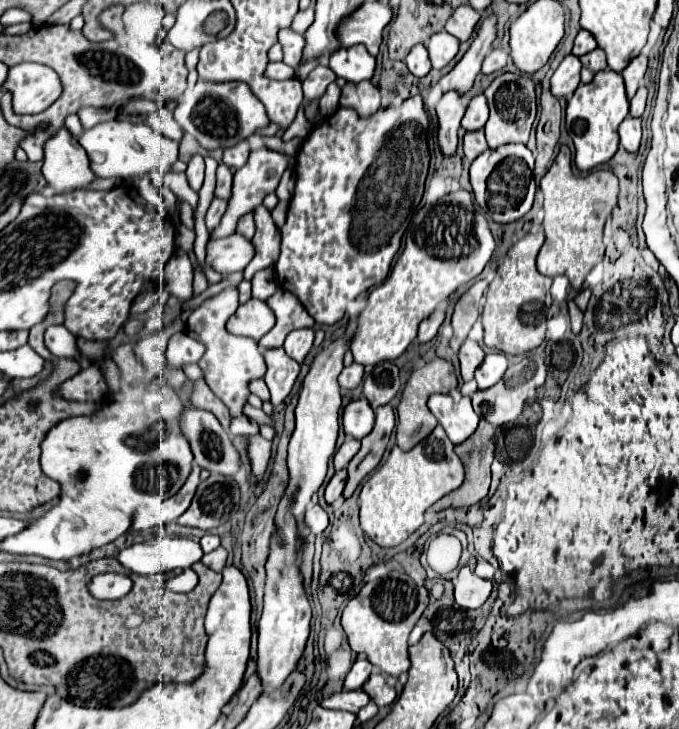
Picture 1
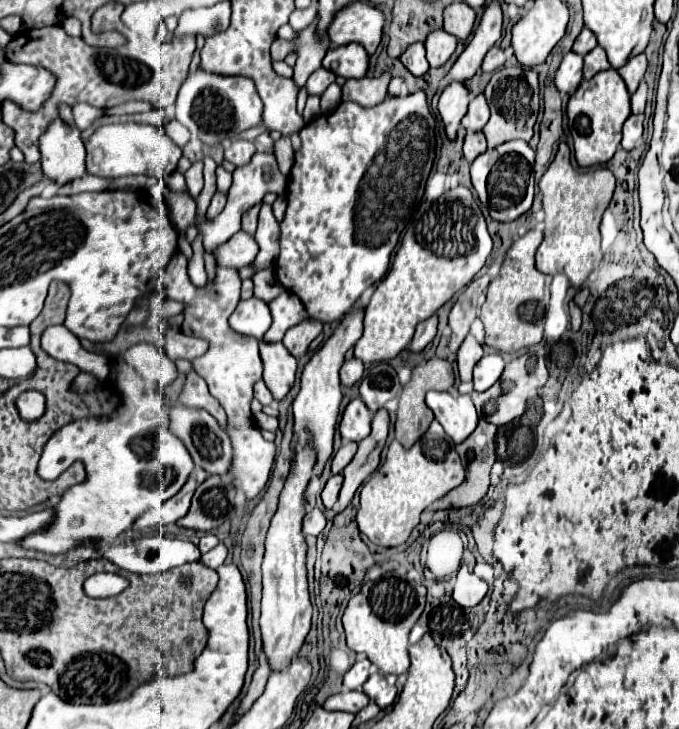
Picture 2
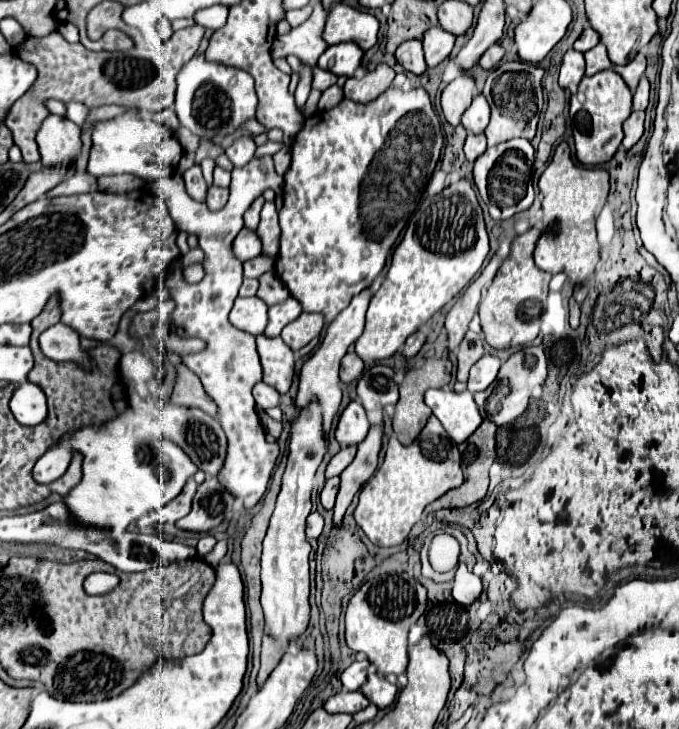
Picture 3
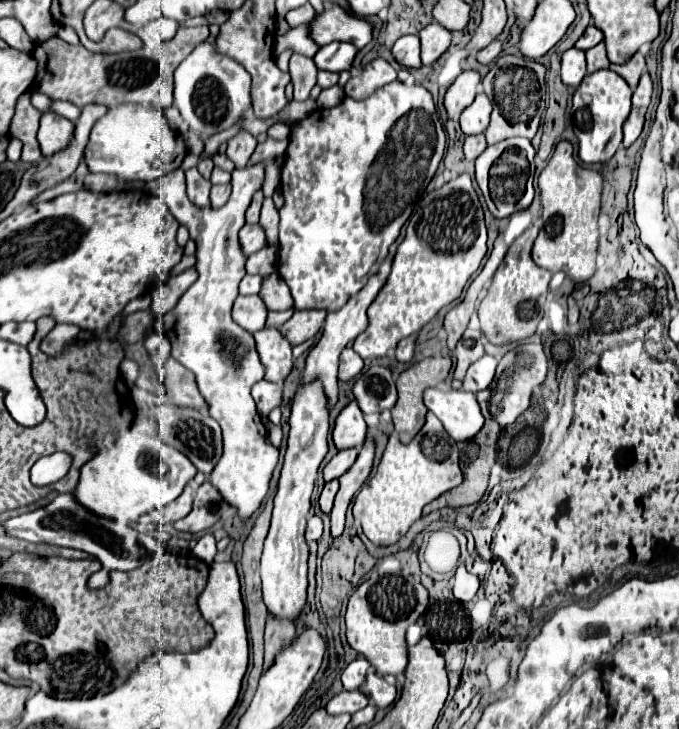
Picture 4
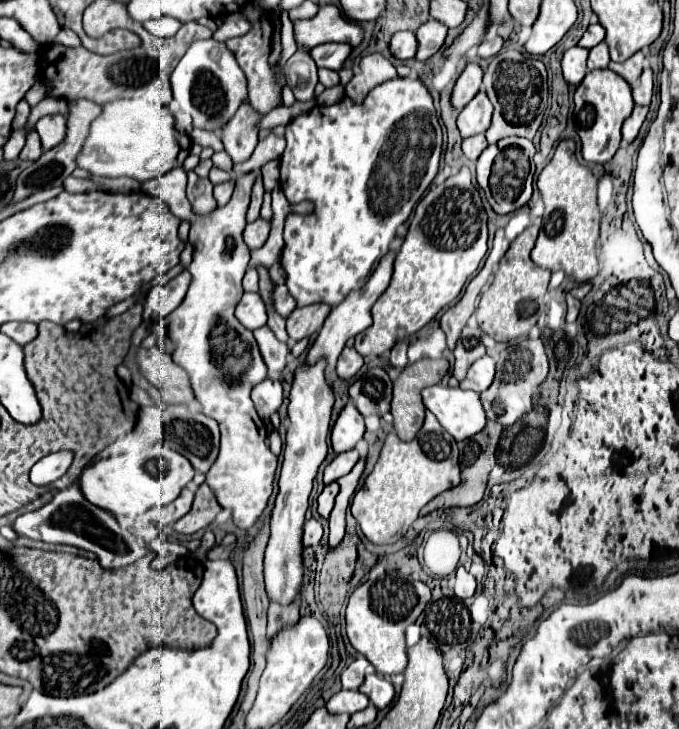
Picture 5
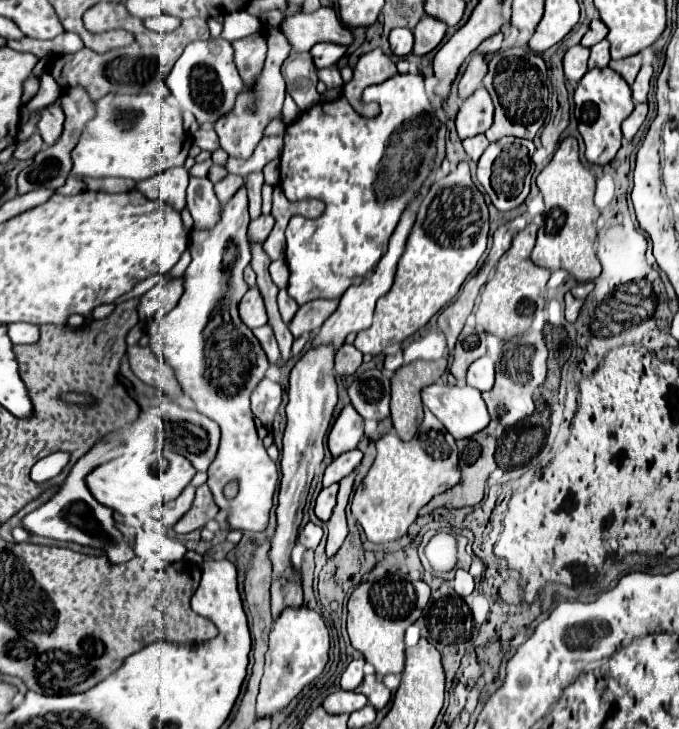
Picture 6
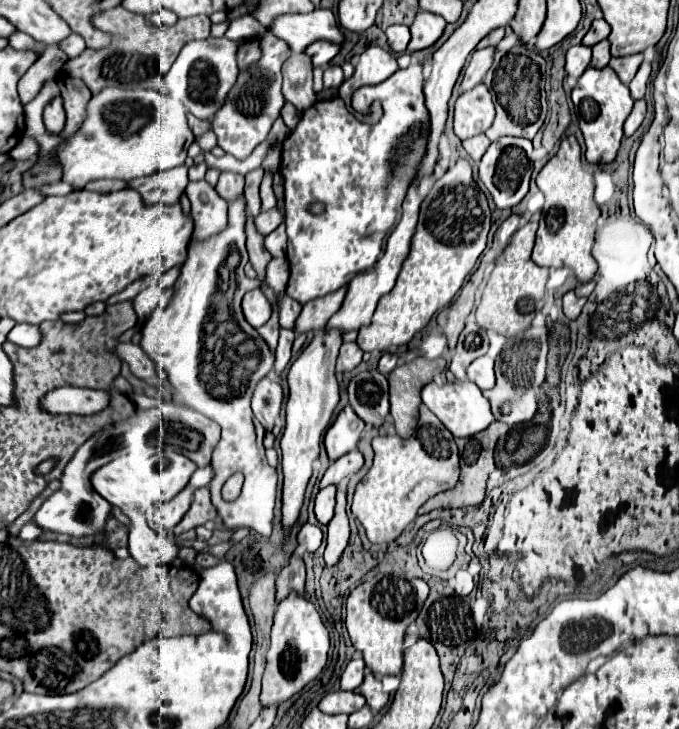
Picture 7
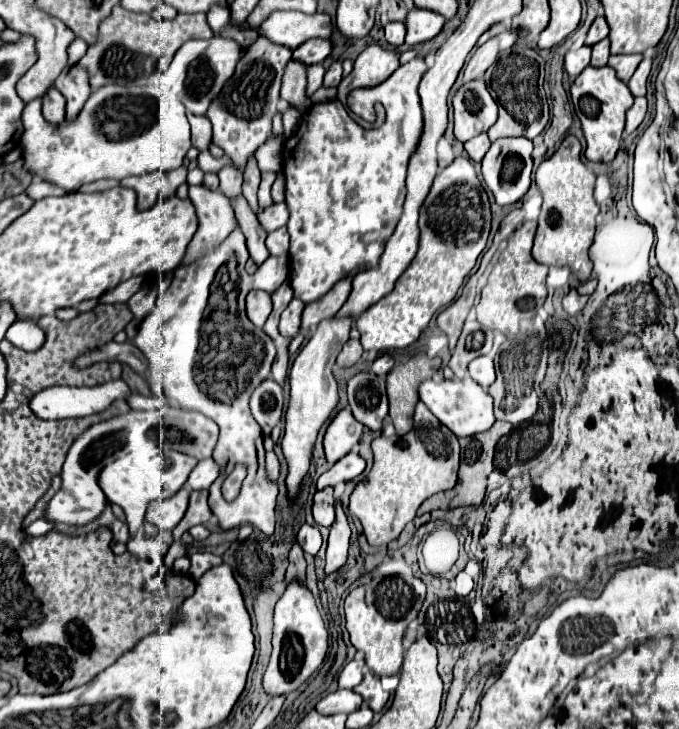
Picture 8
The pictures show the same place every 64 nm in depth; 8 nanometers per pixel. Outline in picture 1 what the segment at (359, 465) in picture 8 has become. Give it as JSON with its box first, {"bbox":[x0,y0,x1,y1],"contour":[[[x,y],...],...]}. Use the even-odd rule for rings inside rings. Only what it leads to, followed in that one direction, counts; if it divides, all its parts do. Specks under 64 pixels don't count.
{"bbox":[334,438,360,470],"contour":[[[346,438],[346,442],[338,448],[336,456],[334,456],[334,466],[336,470],[342,470],[350,464],[350,460],[356,456],[356,452],[360,450],[360,440],[356,438]]]}

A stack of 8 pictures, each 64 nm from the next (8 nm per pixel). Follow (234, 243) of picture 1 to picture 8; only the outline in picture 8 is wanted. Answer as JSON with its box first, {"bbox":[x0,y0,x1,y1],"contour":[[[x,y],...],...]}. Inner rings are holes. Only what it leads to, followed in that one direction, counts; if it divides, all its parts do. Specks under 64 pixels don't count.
{"bbox":[258,202,288,232],"contour":[[[284,202],[280,204],[272,204],[270,208],[258,212],[258,222],[266,232],[272,232],[276,228],[282,228],[288,220],[288,208]]]}

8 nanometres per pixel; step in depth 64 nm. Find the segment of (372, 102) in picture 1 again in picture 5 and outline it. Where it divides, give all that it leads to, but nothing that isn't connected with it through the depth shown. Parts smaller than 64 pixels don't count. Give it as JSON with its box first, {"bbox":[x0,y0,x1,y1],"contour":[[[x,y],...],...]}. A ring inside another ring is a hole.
{"bbox":[346,54,398,104],"contour":[[[370,54],[362,58],[360,72],[356,72],[354,78],[346,84],[346,96],[352,98],[356,104],[360,104],[372,88],[396,76],[398,76],[396,68],[390,60],[386,60],[382,54]]]}

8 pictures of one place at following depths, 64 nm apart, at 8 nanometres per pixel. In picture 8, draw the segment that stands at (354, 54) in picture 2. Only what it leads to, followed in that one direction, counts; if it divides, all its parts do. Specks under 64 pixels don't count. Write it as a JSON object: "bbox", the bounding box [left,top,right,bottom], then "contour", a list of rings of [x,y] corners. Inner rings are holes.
{"bbox":[294,38,332,64],"contour":[[[314,38],[314,40],[306,40],[302,46],[298,46],[294,50],[296,60],[302,60],[304,64],[322,64],[328,56],[332,54],[332,44],[330,40],[322,40],[322,38]]]}

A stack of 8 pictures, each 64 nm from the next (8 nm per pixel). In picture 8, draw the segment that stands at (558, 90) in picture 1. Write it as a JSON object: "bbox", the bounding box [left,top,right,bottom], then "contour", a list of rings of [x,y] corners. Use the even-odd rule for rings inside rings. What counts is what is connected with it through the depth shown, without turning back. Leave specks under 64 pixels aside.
{"bbox":[566,46,590,80],"contour":[[[580,46],[580,48],[570,48],[566,52],[566,72],[574,80],[586,66],[590,66],[590,46]]]}

